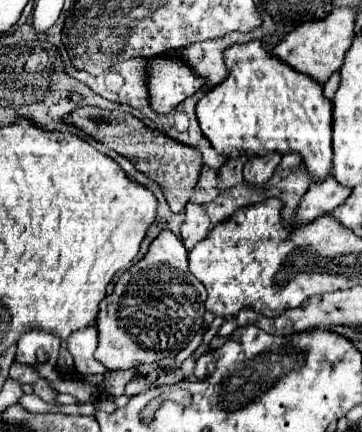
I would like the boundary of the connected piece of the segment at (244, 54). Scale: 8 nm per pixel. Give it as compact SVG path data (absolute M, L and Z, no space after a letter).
M257 40L229 48L225 52L225 62L229 68L227 78L219 82L215 88L211 88L197 102L195 108L199 128L203 136L211 142L211 146L219 154L227 154L227 156L235 156L235 152L245 152L245 154L249 152L253 156L267 156L271 152L283 156L287 152L293 152L301 156L301 166L305 168L311 182L327 180L327 176L331 176L331 164L333 164L333 152L331 152L333 104L325 100L323 88L313 78L307 78L301 72L293 74L293 70L287 64L283 64L281 60L265 52L261 42Z

